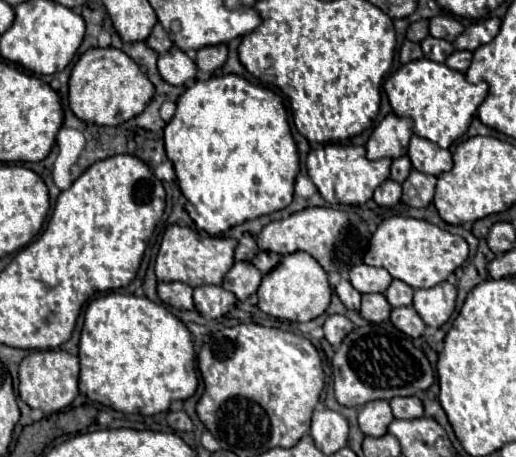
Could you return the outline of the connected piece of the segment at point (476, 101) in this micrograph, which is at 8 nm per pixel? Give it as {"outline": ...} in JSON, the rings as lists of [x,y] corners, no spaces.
{"outline":[[[420,58],[396,70],[384,82],[384,90],[390,98],[394,114],[408,116],[414,120],[416,136],[428,138],[440,148],[448,148],[462,134],[466,134],[478,106],[484,102],[488,94],[488,84],[486,82],[470,84],[462,72],[452,70],[446,64],[432,62],[428,58]]]}

